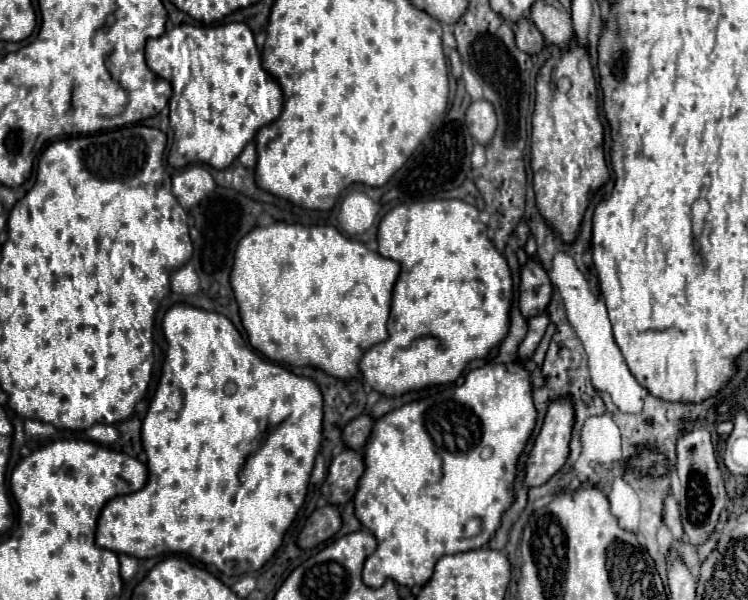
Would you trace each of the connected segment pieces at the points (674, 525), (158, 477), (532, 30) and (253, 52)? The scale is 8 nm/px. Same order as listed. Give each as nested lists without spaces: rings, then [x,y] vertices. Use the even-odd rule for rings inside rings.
[[[671,495],[665,499],[665,517],[663,517],[663,523],[669,527],[673,539],[681,539],[683,537],[680,513],[677,513],[677,505],[675,505],[675,501],[673,501]]]
[[[175,305],[163,317],[163,333],[165,333],[165,339],[167,339],[167,345],[169,345],[167,355],[165,355],[165,367],[163,367],[163,375],[161,375],[161,381],[159,381],[159,389],[155,393],[155,399],[153,399],[153,403],[147,411],[147,417],[145,417],[143,429],[141,429],[143,449],[145,449],[147,459],[149,459],[147,461],[149,479],[147,479],[147,485],[141,491],[135,491],[135,493],[129,493],[129,495],[123,495],[123,497],[115,497],[105,505],[105,509],[99,517],[99,523],[97,523],[97,539],[95,541],[103,549],[109,549],[113,553],[133,555],[133,557],[139,557],[139,559],[183,553],[191,559],[203,563],[203,565],[215,565],[221,573],[225,573],[229,577],[245,575],[251,569],[257,571],[279,549],[279,545],[283,543],[285,531],[289,529],[289,525],[293,523],[297,511],[301,509],[301,505],[305,501],[307,487],[309,487],[309,477],[311,477],[315,457],[321,449],[321,439],[323,439],[323,435],[321,435],[321,419],[323,419],[321,391],[317,389],[317,385],[311,379],[297,377],[291,371],[287,371],[285,367],[261,359],[255,351],[251,351],[247,347],[241,333],[235,329],[235,325],[225,315],[203,311],[203,309],[189,307],[189,305]]]
[[[521,19],[517,23],[517,29],[515,29],[515,39],[517,39],[517,45],[523,53],[529,53],[529,55],[535,55],[543,49],[543,35],[539,33],[539,29],[529,21],[529,19]]]
[[[183,23],[157,39],[149,39],[145,59],[149,69],[173,87],[169,119],[175,141],[167,161],[175,169],[191,163],[207,163],[215,169],[229,167],[245,145],[255,139],[257,131],[281,113],[281,89],[261,67],[261,55],[245,23],[213,27]]]

